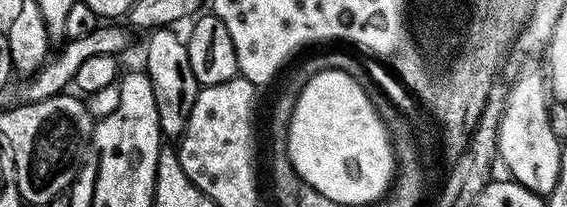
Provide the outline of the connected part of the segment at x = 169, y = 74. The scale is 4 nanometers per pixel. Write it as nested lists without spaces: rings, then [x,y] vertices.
[[[156,28],[149,33],[146,44],[145,75],[152,82],[152,90],[156,94],[156,114],[160,122],[163,137],[181,137],[188,122],[188,114],[192,114],[192,106],[198,97],[199,82],[196,74],[192,74],[192,62],[188,62],[186,40],[178,37],[177,31],[170,28]]]

